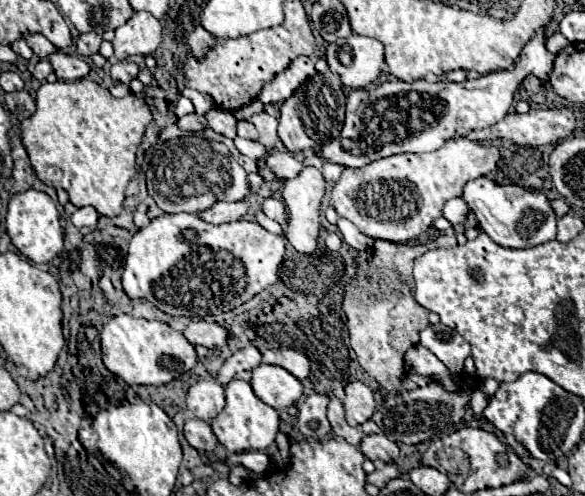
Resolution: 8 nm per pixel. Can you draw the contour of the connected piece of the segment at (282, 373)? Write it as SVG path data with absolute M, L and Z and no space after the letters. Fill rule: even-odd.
M257 365L251 371L253 393L273 409L287 409L297 403L303 395L303 385L283 367L277 365Z

